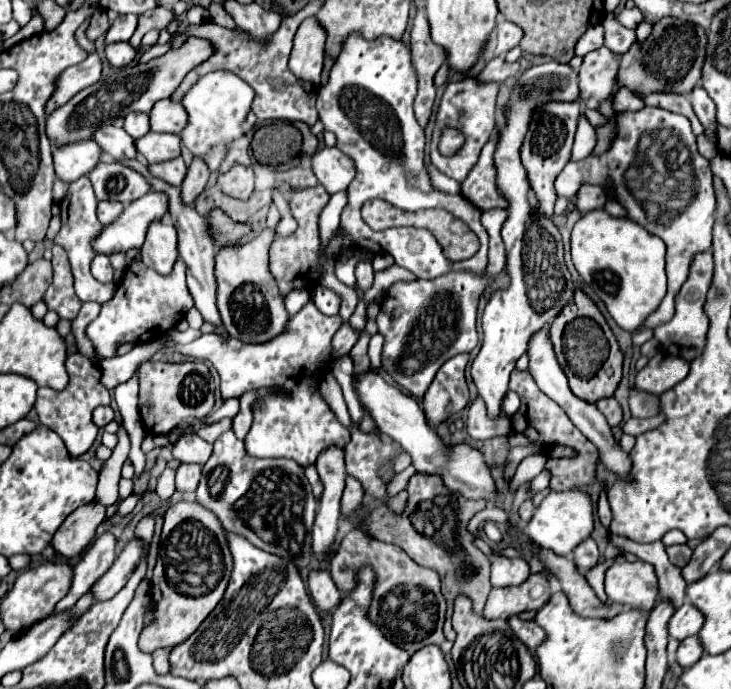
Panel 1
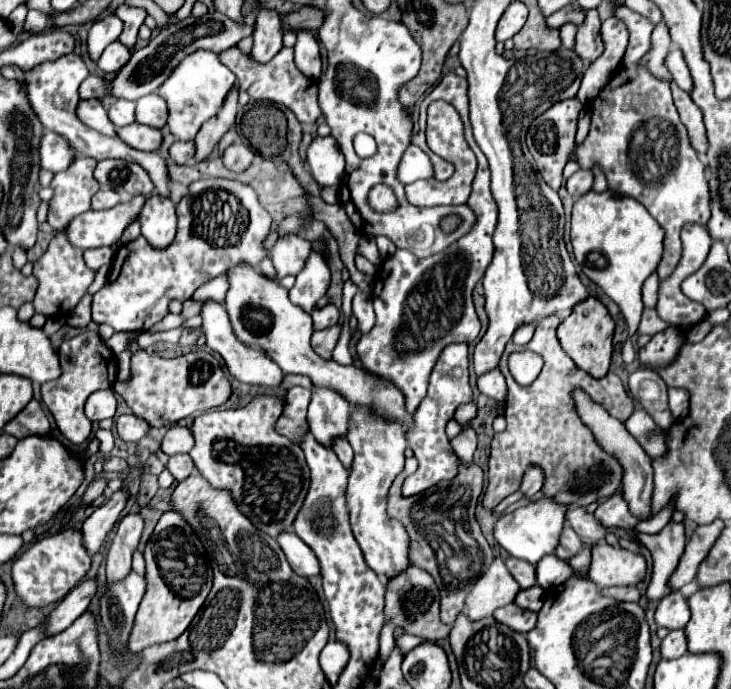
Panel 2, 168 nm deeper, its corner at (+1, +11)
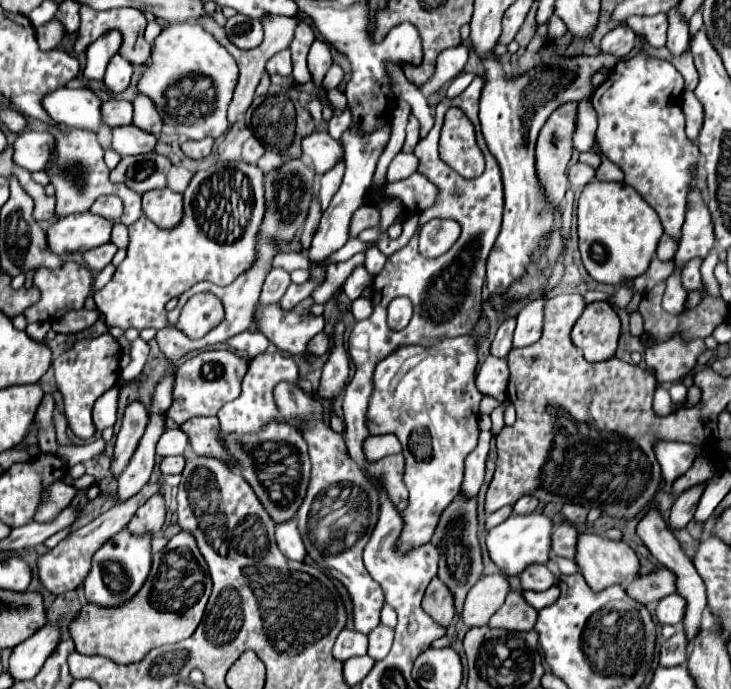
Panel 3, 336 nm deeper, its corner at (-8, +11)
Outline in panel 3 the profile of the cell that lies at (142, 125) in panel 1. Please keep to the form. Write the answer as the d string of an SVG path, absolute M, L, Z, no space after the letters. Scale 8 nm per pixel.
M106 101L102 103L102 117L106 117L108 127L120 127L120 125L130 125L134 117L134 107L130 101Z

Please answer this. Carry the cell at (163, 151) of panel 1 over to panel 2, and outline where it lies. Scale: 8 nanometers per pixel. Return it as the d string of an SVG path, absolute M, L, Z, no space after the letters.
M131 123L117 129L117 137L137 151L157 151L163 141L163 135L159 129L153 129L141 123Z

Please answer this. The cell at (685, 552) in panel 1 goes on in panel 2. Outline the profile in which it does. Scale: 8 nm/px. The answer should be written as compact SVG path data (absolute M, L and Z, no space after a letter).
M669 521L657 535L639 535L639 541L653 555L653 579L647 589L649 599L661 599L669 593L667 579L675 571L679 557L685 551L685 533L683 523Z

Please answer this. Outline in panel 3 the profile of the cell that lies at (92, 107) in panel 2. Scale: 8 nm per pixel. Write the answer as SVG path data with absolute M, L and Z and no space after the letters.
M58 89L46 95L46 111L56 123L88 129L98 133L104 125L102 121L102 99L90 89Z

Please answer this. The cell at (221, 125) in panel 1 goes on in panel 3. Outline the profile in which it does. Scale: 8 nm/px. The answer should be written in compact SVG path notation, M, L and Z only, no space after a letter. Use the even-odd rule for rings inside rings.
M174 23L168 25L154 43L152 59L138 83L138 91L152 97L158 105L164 123L170 123L180 137L204 139L220 137L228 129L226 109L232 101L234 87L238 83L238 65L232 55L198 23ZM210 79L214 89L212 109L204 113L204 87L200 81Z

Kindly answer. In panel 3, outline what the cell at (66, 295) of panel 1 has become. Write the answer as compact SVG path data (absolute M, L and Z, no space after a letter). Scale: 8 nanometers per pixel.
M66 261L56 269L48 269L48 267L40 267L34 273L34 285L38 285L38 289L42 291L42 299L32 305L30 309L24 311L26 321L34 323L34 321L48 321L54 323L58 319L62 319L68 311L74 309L82 309L84 307L84 299L92 289L92 281L94 281L94 271L76 263L76 261Z

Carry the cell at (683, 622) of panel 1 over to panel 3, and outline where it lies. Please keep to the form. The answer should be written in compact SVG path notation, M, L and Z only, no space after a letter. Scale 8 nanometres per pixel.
M674 593L658 601L656 617L662 625L680 625L686 615L686 601L682 595Z

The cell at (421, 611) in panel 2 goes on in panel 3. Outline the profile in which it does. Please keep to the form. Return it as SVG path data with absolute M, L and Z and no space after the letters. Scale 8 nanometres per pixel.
M434 577L426 589L424 601L422 601L422 609L426 609L426 613L438 621L440 627L448 629L452 619L454 619L454 601L452 601L452 593L446 589L446 585Z

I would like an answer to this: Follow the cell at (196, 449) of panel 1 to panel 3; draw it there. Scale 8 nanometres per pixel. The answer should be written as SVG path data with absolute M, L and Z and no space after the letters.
M178 427L178 429L166 429L156 445L156 453L162 457L168 455L184 455L190 447L188 435Z

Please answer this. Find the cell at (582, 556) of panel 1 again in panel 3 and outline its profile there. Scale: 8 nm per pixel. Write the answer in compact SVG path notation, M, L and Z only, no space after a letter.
M558 525L552 535L552 549L558 557L574 559L578 545L578 531L572 525Z

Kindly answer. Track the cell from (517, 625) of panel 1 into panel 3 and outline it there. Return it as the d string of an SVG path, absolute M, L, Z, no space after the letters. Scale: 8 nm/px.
M512 591L506 597L506 603L492 615L490 627L504 627L510 631L530 631L534 629L538 611L530 607L520 593Z

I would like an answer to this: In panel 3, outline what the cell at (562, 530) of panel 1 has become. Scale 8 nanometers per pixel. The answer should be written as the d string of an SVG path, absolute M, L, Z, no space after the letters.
M512 513L504 523L496 525L494 529L488 531L486 535L486 545L492 561L500 567L504 575L518 575L526 565L532 563L546 563L550 559L552 551L552 519L542 515L542 513L528 513L528 515L518 515Z

